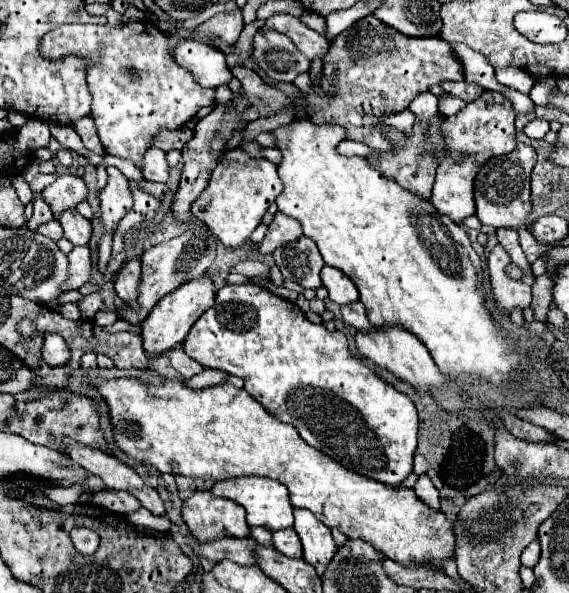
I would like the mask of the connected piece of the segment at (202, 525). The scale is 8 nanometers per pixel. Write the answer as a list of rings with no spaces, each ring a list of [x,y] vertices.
[[[196,489],[182,505],[182,519],[200,541],[222,537],[248,537],[250,527],[242,507],[226,497],[212,495],[210,489]]]

